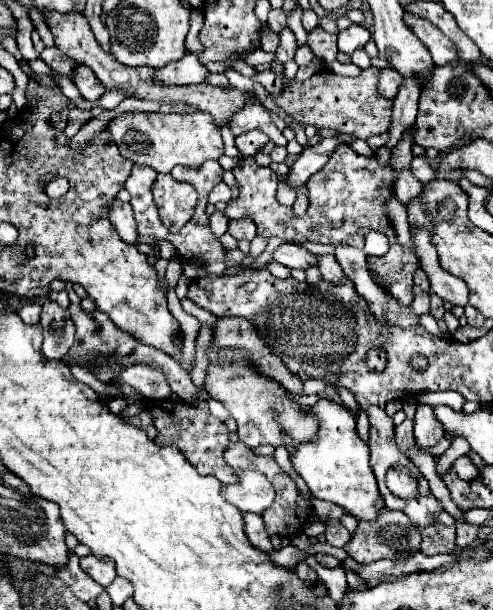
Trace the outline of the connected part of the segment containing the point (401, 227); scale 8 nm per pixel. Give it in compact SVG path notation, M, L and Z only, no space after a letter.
M389 198L389 202L387 202L387 214L389 214L391 222L395 224L399 244L401 244L403 248L411 248L411 250L415 250L415 246L413 246L413 242L411 242L411 236L409 236L407 212L405 212L405 208L397 202L397 198Z

